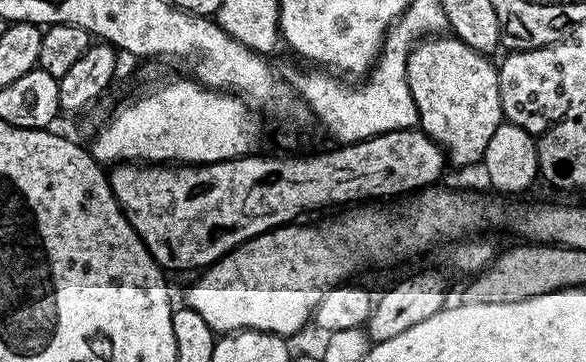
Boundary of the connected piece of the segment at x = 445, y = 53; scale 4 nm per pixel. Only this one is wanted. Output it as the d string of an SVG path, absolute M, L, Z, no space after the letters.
M446 34L423 39L410 49L410 57L406 63L406 81L414 104L418 107L418 124L422 131L438 143L451 165L474 164L477 160L479 163L485 157L492 134L504 122L498 85L500 72L490 60L493 59L489 55L472 50L463 40Z

